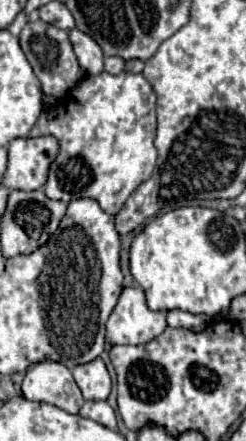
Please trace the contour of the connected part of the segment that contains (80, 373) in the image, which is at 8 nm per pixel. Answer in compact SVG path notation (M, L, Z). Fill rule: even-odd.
M95 358L85 366L77 366L73 376L85 400L107 400L111 392L111 376L101 358Z

